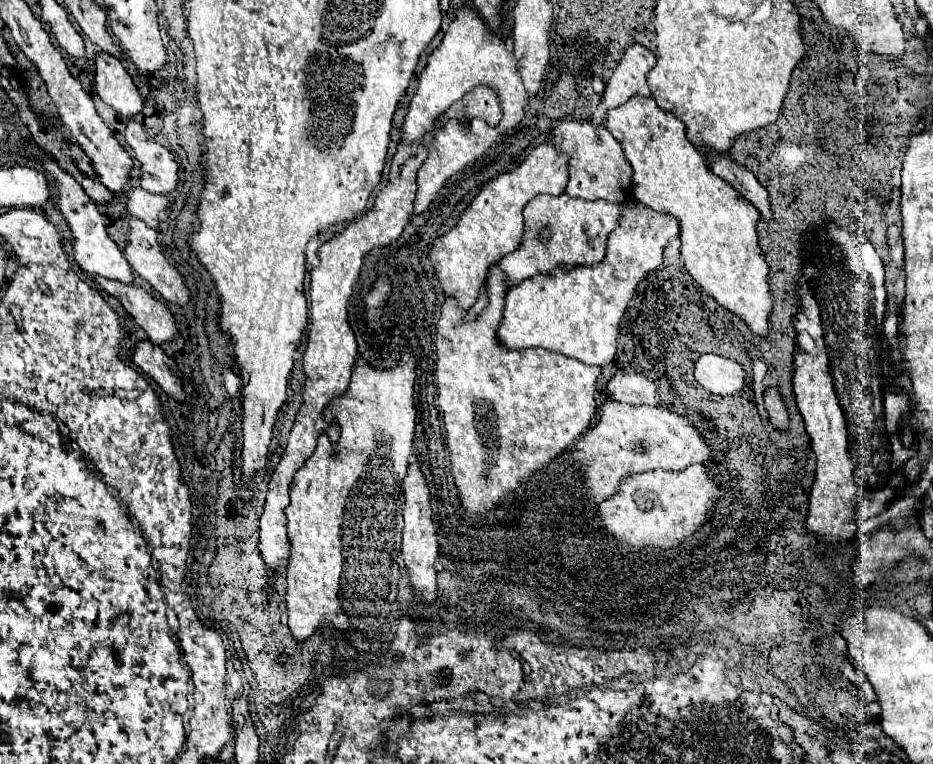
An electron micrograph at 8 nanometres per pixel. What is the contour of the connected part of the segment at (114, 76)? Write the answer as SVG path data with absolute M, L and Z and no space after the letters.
M107 52L95 54L93 90L105 104L113 106L121 116L131 118L143 108L143 98L131 76L121 66L121 62Z

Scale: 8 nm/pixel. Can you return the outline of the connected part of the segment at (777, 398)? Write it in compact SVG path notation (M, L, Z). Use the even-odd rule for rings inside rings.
M767 386L763 392L763 408L765 408L765 418L769 420L769 424L779 430L785 432L789 430L789 412L781 400L781 392L777 386Z

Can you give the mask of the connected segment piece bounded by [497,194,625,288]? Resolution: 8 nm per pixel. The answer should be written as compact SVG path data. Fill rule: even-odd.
M537 196L533 198L523 214L525 214L525 238L523 244L511 252L509 256L503 256L497 266L505 274L505 284L509 288L519 286L523 280L529 280L537 274L549 274L555 268L567 266L595 266L605 258L607 248L607 236L619 226L619 218L623 216L625 202L607 202L607 200L583 200L573 196ZM543 228L551 230L549 242L539 242L539 232Z

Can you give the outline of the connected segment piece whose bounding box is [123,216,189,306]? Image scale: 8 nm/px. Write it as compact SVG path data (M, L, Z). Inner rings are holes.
M127 216L127 222L129 222L129 228L131 228L131 230L129 230L127 244L125 244L125 248L123 248L123 256L125 256L125 260L129 262L129 266L131 266L141 278L145 278L165 300L175 302L175 304L179 304L179 306L187 304L187 300L189 300L189 290L187 290L187 286L185 286L185 280L183 280L183 276L167 262L167 258L163 256L161 246L159 246L157 240L155 240L157 232L155 232L153 228L149 228L147 224L143 224L141 220L133 218L133 216Z

